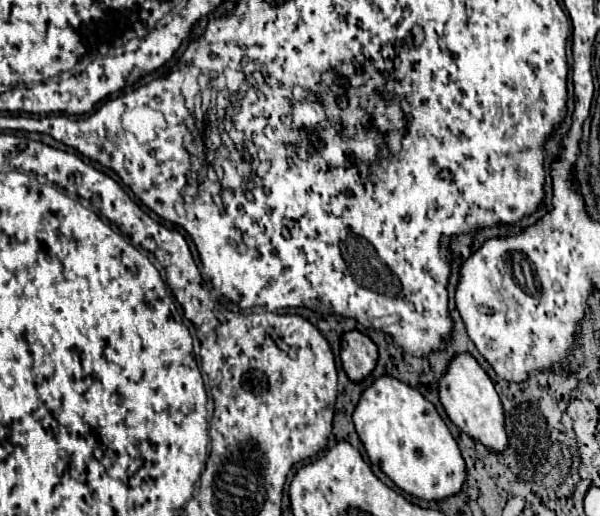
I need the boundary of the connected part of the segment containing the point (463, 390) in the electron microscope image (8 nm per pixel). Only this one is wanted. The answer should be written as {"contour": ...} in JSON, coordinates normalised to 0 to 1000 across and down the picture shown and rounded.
{"contour":[[[782,684],[762,688],[752,700],[748,719],[742,723],[742,731],[735,734],[735,746],[732,746],[732,769],[735,769],[735,781],[738,781],[748,812],[768,835],[775,835],[785,851],[798,855],[822,878],[845,874],[848,843],[842,831],[842,797],[838,797],[835,773],[828,766],[818,734],[812,731],[812,723],[802,715],[802,707]]]}

